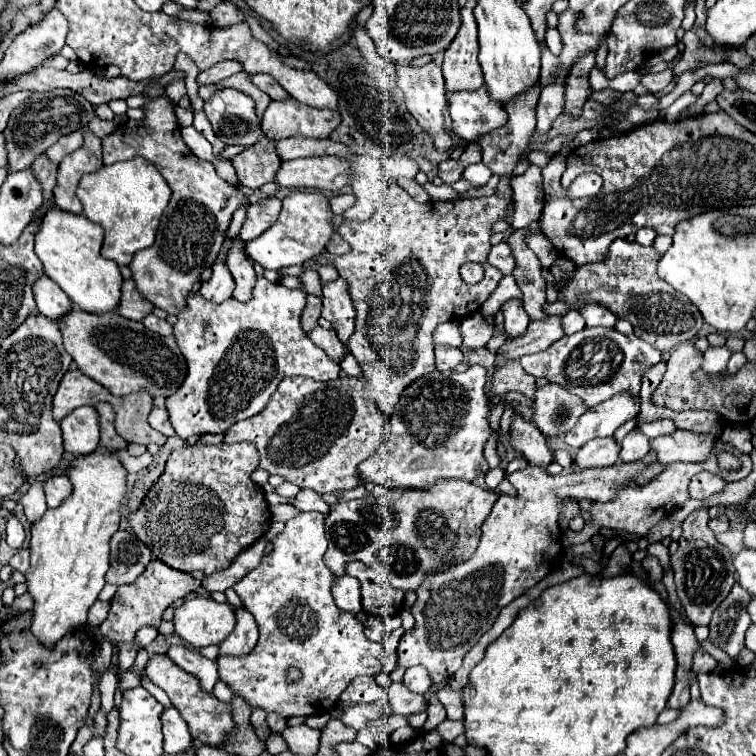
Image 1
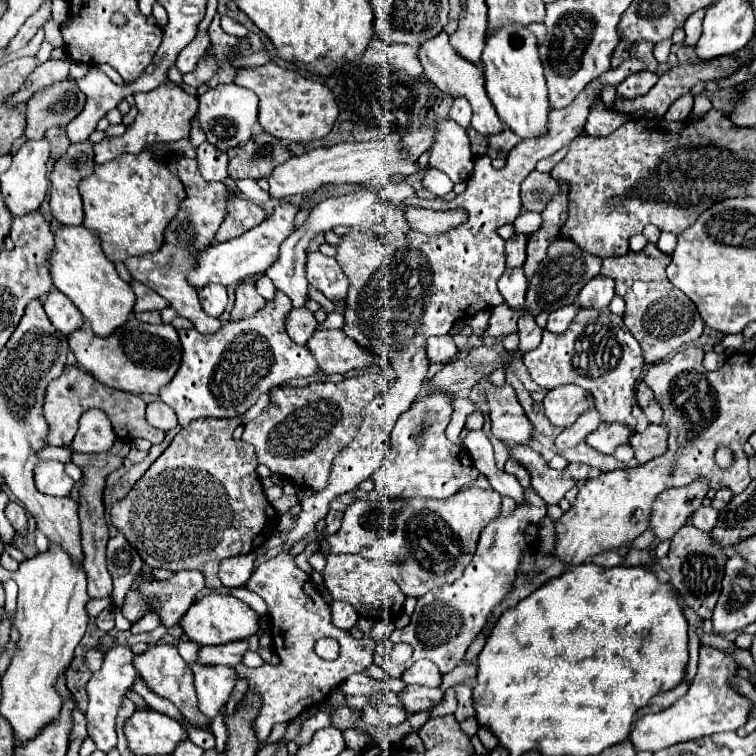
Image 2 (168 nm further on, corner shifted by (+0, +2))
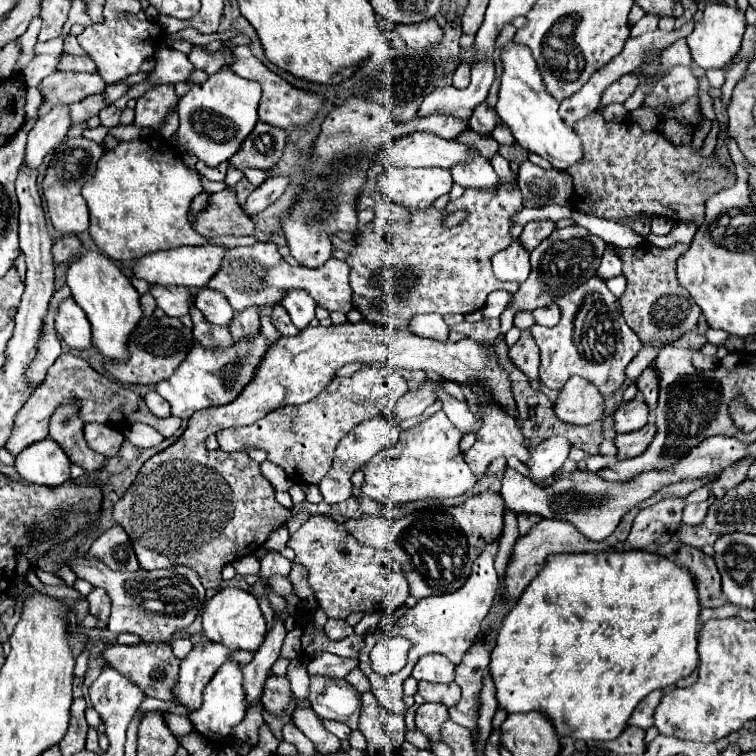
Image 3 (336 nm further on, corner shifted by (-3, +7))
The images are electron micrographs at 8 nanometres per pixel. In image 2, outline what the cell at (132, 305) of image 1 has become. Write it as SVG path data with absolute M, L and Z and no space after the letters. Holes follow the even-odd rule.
M131 281L131 287L137 295L137 301L135 301L135 307L133 307L133 313L143 313L143 311L151 311L151 309L163 309L167 307L169 303L165 299L161 299L153 289L145 287L143 283L139 281Z

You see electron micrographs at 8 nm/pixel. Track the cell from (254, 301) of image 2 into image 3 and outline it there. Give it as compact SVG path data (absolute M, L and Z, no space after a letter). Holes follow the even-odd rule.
M246 308L244 312L236 312L232 322L232 340L240 342L244 338L254 338L260 332L260 314L258 308Z

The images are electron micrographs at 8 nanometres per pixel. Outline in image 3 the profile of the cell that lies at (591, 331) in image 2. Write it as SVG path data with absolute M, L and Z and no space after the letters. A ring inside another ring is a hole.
M596 274L580 284L576 290L560 296L556 306L562 312L562 318L556 326L532 326L536 346L540 348L540 382L552 390L560 390L570 376L582 376L588 382L596 384L602 396L610 398L616 390L622 388L626 376L624 370L632 358L642 350L642 340L628 328L622 318L618 298L608 290L606 282ZM582 306L582 326L576 326L576 314Z

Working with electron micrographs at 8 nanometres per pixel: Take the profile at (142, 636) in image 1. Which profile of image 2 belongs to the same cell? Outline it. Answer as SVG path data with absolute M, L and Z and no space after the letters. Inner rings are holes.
M129 645L111 647L105 655L103 667L87 683L87 693L89 693L89 707L87 707L87 715L85 715L87 717L87 731L89 731L89 737L95 741L97 749L101 749L105 753L117 745L115 715L117 715L117 707L119 707L121 699L125 697L125 691L131 689L133 679L135 679L133 659L135 659L135 653L131 651Z

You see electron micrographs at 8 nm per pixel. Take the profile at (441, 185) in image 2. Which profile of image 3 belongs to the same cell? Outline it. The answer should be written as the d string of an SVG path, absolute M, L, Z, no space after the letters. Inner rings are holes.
M386 166L376 182L378 190L394 204L408 210L428 210L436 198L452 188L448 170Z

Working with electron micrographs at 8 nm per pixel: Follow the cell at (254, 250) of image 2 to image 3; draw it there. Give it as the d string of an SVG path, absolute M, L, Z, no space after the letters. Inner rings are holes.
M204 244L204 246L180 246L174 250L162 250L152 252L148 256L142 256L136 260L132 272L136 278L146 280L148 284L160 284L160 286L186 286L186 288L202 288L208 284L208 280L214 276L216 268L220 266L220 256L224 252L224 246L216 244Z

